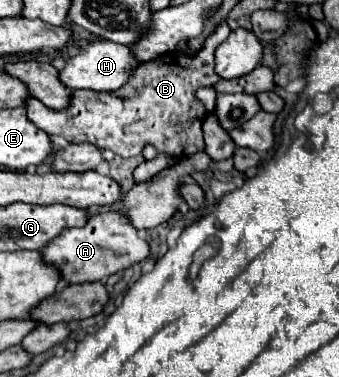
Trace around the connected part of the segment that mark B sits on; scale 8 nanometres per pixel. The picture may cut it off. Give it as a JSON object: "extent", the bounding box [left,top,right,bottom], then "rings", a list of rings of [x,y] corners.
{"extent":[24,22,230,160],"rings":[[[222,22],[196,56],[172,52],[160,60],[138,64],[128,82],[116,92],[76,90],[70,94],[70,104],[62,110],[46,108],[40,100],[28,98],[24,104],[26,116],[36,128],[50,136],[58,134],[72,144],[88,142],[96,148],[108,148],[118,156],[136,156],[148,144],[178,160],[192,156],[194,152],[204,150],[202,122],[206,118],[204,106],[194,98],[194,90],[212,86],[220,80],[214,72],[214,46],[223,42],[230,32],[227,22]]]}

